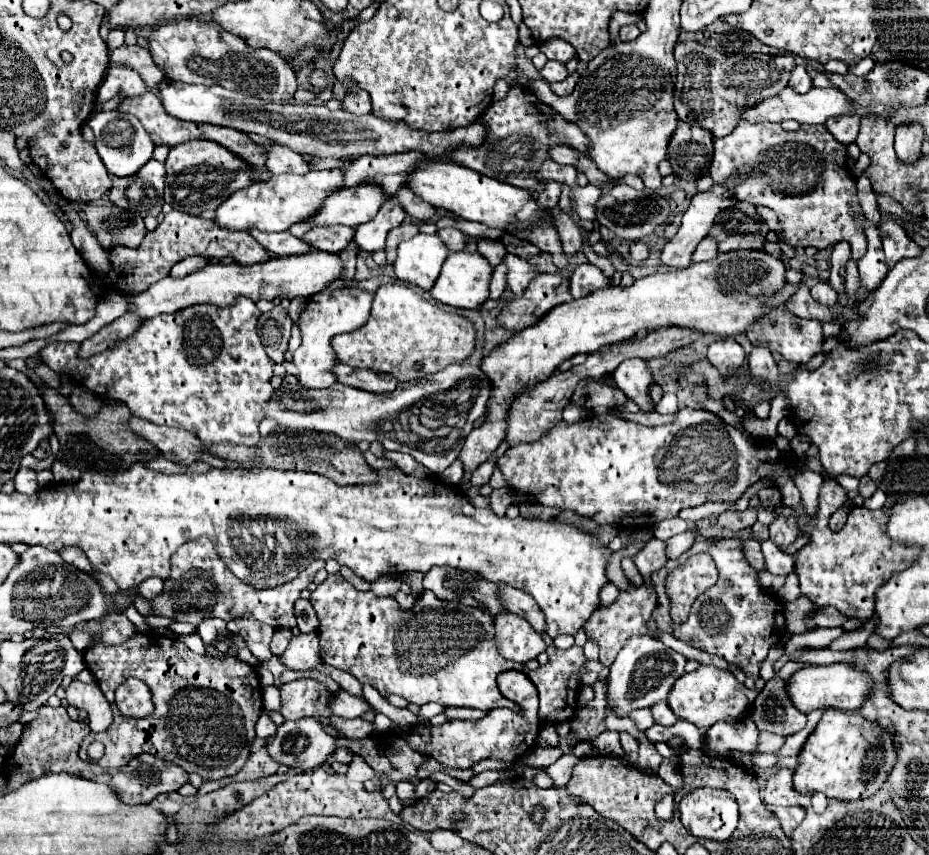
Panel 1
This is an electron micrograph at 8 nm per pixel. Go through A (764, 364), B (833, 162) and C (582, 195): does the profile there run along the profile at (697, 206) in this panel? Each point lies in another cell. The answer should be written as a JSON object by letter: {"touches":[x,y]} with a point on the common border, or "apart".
{"A":"apart","B":{"touches":[727,184]},"C":"apart"}

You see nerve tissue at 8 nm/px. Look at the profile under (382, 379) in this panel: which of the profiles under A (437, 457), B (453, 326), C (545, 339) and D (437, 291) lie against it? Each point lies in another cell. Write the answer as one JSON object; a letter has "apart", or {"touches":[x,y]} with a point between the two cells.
{"A":{"touches":[365,390]},"B":{"touches":[369,369]},"C":"apart","D":"apart"}

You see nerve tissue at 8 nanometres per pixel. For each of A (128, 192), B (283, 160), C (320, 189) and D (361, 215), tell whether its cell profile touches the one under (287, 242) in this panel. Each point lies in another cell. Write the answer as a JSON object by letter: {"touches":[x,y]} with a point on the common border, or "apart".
{"A":"apart","B":"apart","C":{"touches":[268,231]},"D":{"touches":[294,235]}}

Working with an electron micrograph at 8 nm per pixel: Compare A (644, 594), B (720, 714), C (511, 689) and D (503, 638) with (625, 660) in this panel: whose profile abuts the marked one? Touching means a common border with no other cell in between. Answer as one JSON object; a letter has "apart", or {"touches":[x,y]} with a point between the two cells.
{"A":{"touches":[626,643]},"B":{"touches":[673,685]},"C":"apart","D":"apart"}

